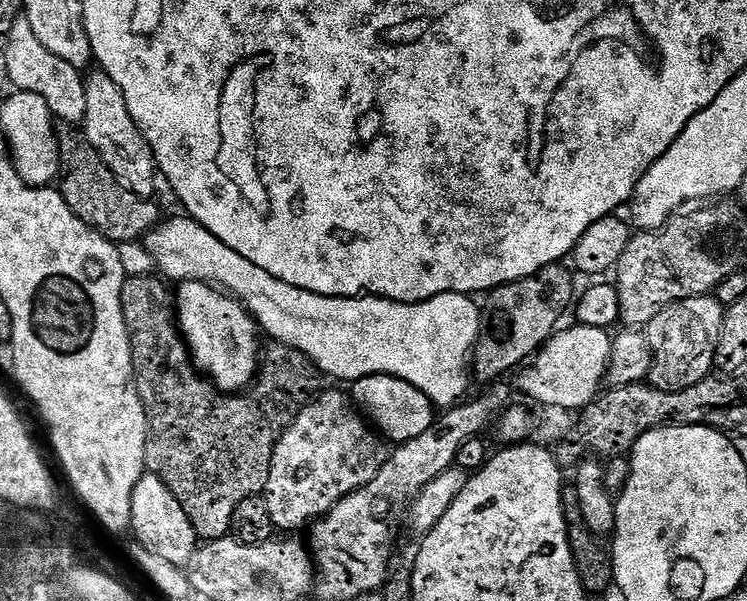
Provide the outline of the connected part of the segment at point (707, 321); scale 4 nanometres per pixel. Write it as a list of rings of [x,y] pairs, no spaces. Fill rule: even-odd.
[[[711,295],[699,297],[698,303],[695,299],[669,304],[662,309],[651,322],[646,325],[650,350],[652,351],[652,369],[648,375],[647,383],[658,390],[667,392],[677,392],[683,388],[694,386],[702,382],[713,371],[714,361],[716,358],[716,345],[718,337],[724,327],[725,309],[720,301]],[[696,304],[701,304],[704,308],[709,308],[709,312],[703,316],[700,308]]]

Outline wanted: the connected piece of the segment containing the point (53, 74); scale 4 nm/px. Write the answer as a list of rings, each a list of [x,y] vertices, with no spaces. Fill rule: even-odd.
[[[13,19],[7,32],[8,45],[4,48],[4,64],[8,67],[8,80],[13,84],[11,87],[41,96],[57,121],[65,120],[68,124],[79,125],[86,114],[85,77],[81,69],[70,66],[70,62],[62,62],[62,58],[50,54],[50,50],[46,50],[46,46],[38,42],[28,20]]]

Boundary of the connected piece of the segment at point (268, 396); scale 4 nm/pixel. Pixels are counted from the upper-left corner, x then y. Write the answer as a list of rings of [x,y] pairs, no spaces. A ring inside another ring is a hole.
[[[159,275],[127,277],[122,286],[122,310],[132,347],[132,369],[136,389],[146,410],[148,437],[144,447],[144,463],[153,476],[162,478],[178,498],[186,518],[194,526],[201,541],[225,539],[232,532],[235,508],[243,499],[263,493],[270,478],[270,462],[276,444],[292,425],[296,415],[321,391],[320,367],[303,350],[272,346],[265,351],[254,383],[239,394],[222,392],[205,378],[192,362],[192,354],[178,327],[173,289],[168,289]]]

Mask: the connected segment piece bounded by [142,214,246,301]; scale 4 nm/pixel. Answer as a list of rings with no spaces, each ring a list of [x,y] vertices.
[[[180,214],[177,220],[166,220],[157,223],[156,227],[149,230],[142,240],[155,263],[160,268],[164,267],[163,275],[169,281],[176,280],[175,282],[200,280],[203,284],[213,285],[242,301],[246,258],[230,250],[230,246],[223,244],[214,234],[210,234],[210,230],[206,230],[198,221],[187,215]]]

